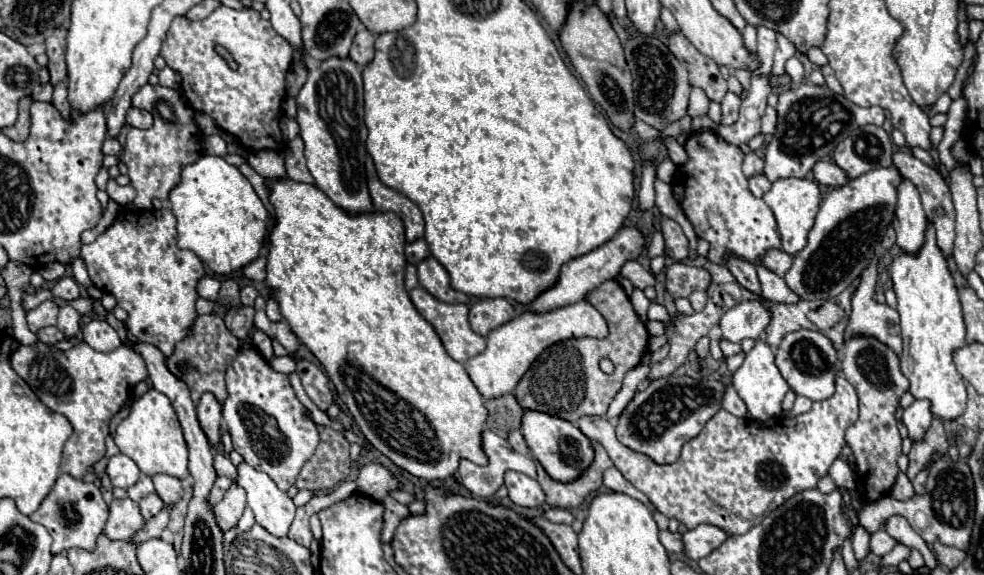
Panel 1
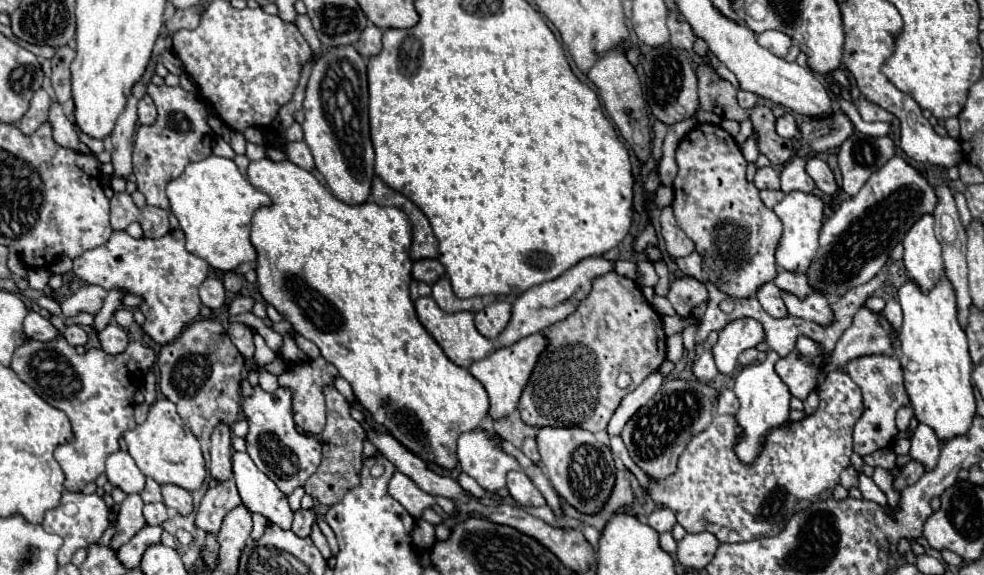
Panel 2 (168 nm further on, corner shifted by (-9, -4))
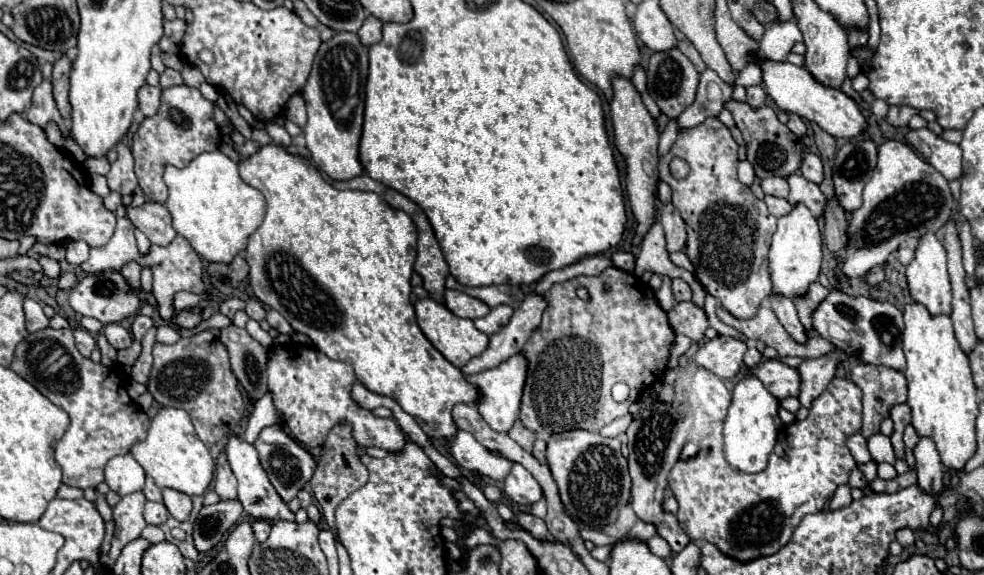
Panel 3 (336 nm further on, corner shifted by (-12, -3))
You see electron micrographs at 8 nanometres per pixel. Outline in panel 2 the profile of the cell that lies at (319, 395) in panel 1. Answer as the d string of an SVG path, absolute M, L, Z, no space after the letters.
M323 386L323 396L327 402L327 426L321 434L323 442L323 460L317 468L317 472L305 482L305 492L309 496L317 496L321 504L337 504L345 492L353 490L359 484L359 472L363 464L363 442L365 442L365 430L359 422L355 422L349 414L349 402L333 388Z

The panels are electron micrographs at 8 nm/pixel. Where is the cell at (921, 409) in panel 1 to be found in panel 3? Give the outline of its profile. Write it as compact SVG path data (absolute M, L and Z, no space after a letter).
M922 437L914 449L916 455L916 473L918 473L918 487L934 497L940 497L944 493L944 467L940 461L940 455L934 447L934 441L928 437Z

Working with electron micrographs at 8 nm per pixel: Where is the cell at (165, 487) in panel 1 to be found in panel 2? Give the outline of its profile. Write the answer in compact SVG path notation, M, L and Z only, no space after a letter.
M163 484L161 492L163 492L165 506L175 508L179 514L185 516L193 510L193 498L191 498L189 490L185 490L181 486L175 486L175 484Z

